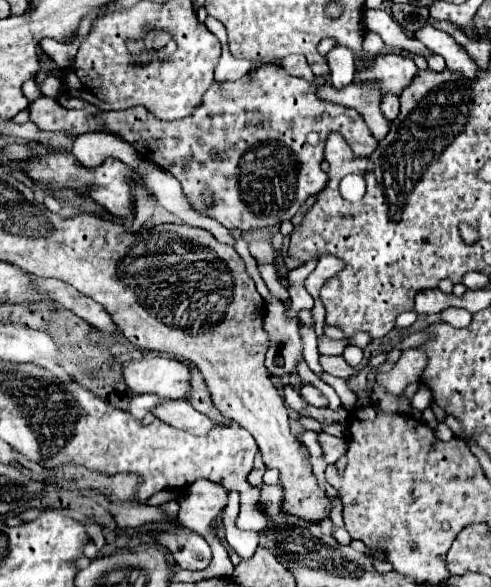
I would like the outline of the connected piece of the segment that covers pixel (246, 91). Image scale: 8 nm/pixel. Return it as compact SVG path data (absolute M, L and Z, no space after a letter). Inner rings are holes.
M264 64L258 66L252 74L244 76L242 80L214 82L210 90L204 94L204 100L196 108L196 112L184 120L164 122L154 118L142 106L122 112L68 110L48 96L40 96L32 104L28 104L28 112L30 112L30 122L34 122L40 130L46 132L66 132L74 138L98 130L116 134L124 142L132 144L142 158L150 162L154 160L154 164L170 172L182 184L184 194L194 210L210 218L216 218L228 230L248 232L266 226L276 226L284 220L292 220L298 208L310 196L318 194L326 186L328 178L320 168L320 164L324 156L324 144L330 132L340 132L342 138L352 148L354 156L370 156L378 146L364 118L356 110L320 100L316 90L318 90L316 84L310 84L302 78L288 74L280 64ZM204 194L212 194L214 206L206 206L202 202Z

